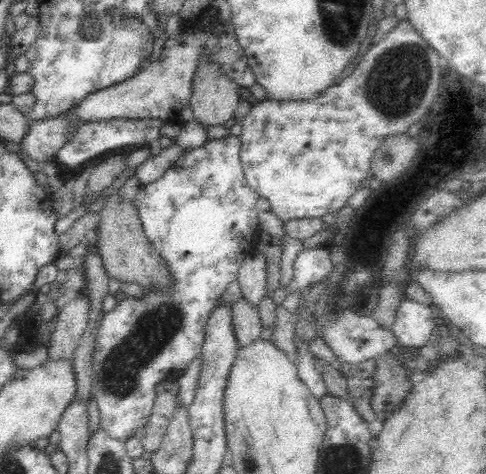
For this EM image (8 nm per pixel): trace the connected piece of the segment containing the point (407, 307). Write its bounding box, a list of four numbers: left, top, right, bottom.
[392,297,436,350]

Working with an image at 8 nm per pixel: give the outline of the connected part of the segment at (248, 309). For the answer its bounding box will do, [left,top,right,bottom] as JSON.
[232,297,262,347]

